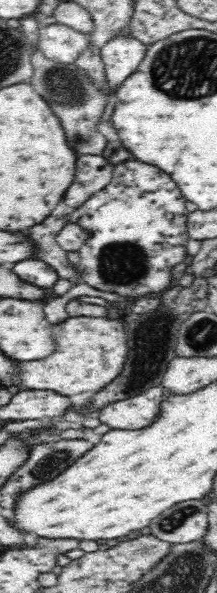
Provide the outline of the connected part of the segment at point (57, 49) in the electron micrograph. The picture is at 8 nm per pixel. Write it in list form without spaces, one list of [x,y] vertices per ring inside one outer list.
[[[60,23],[39,28],[39,50],[56,63],[75,63],[89,43],[88,34]]]

